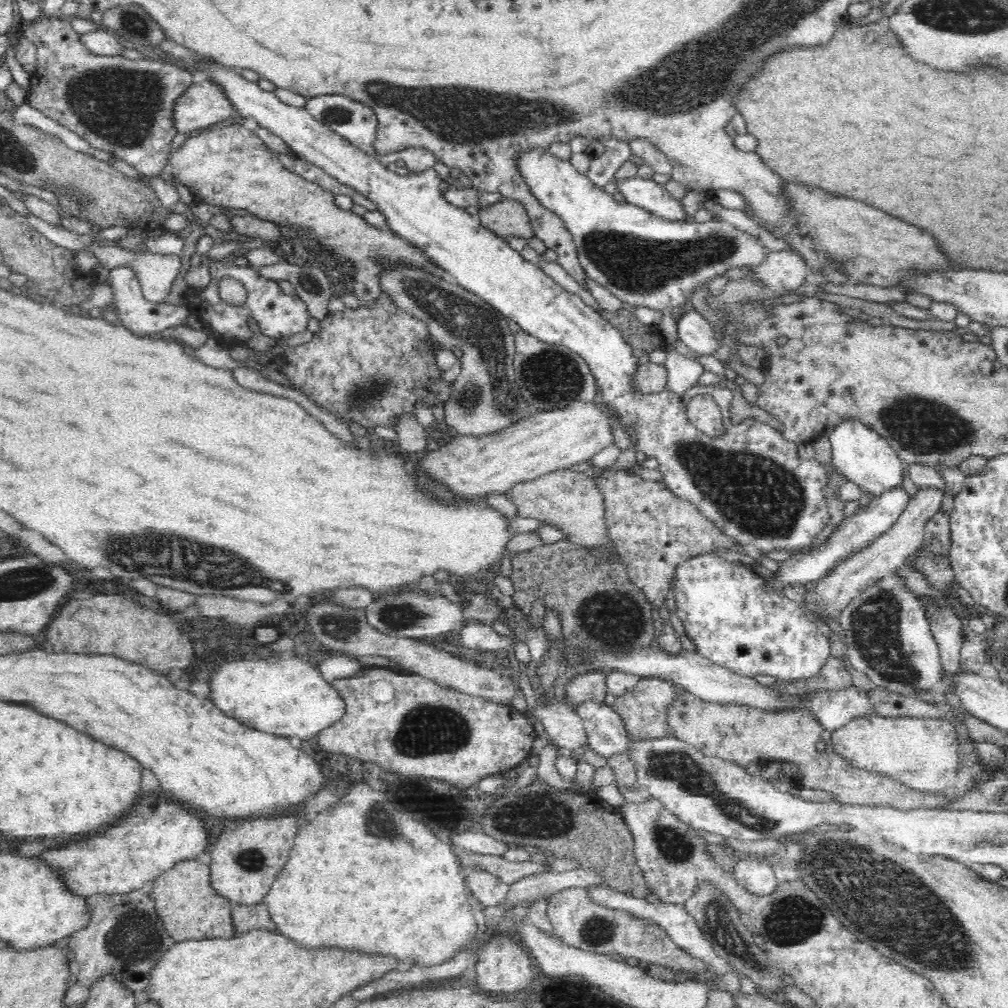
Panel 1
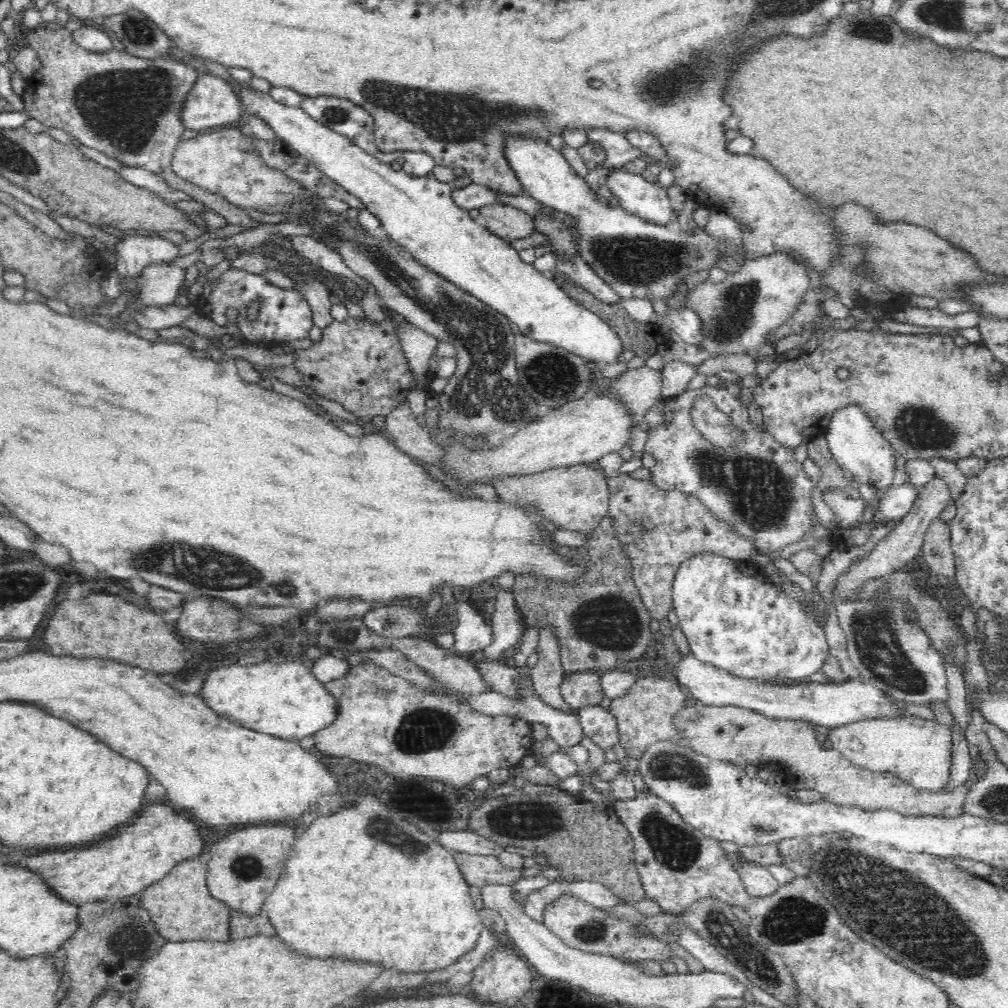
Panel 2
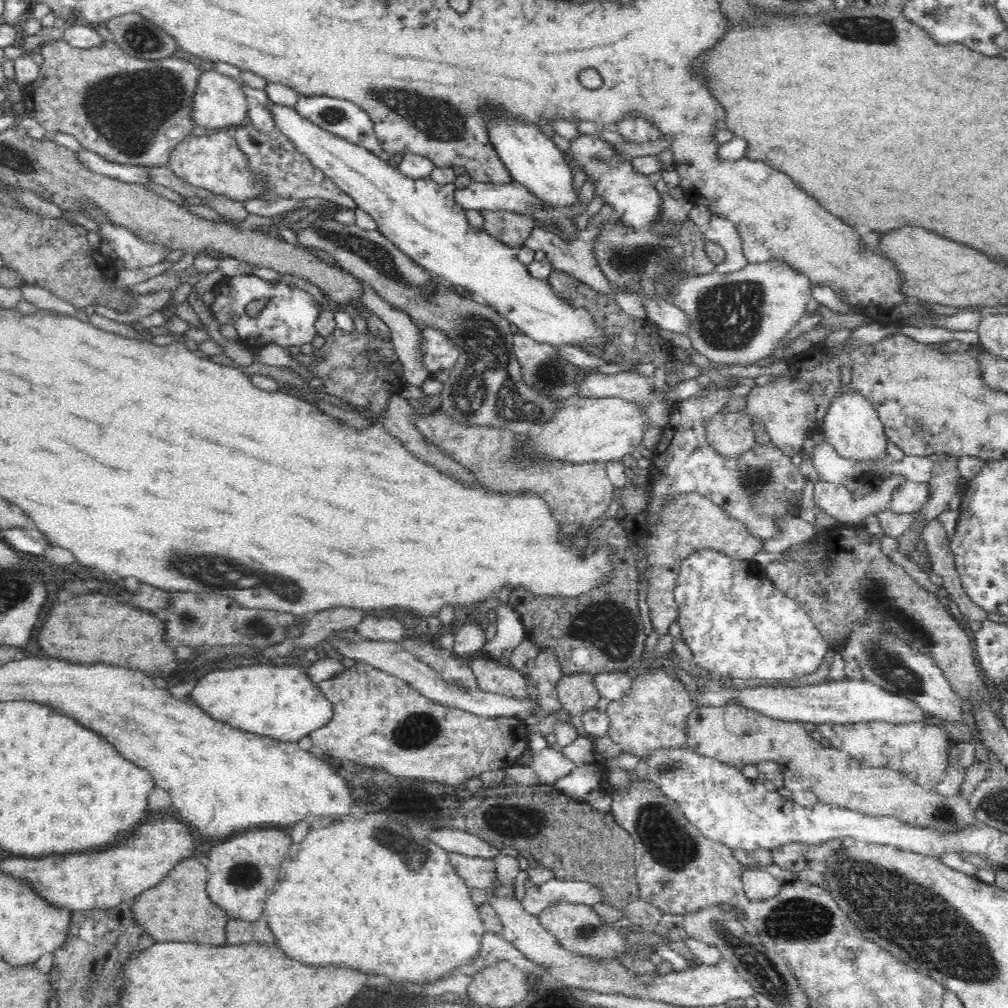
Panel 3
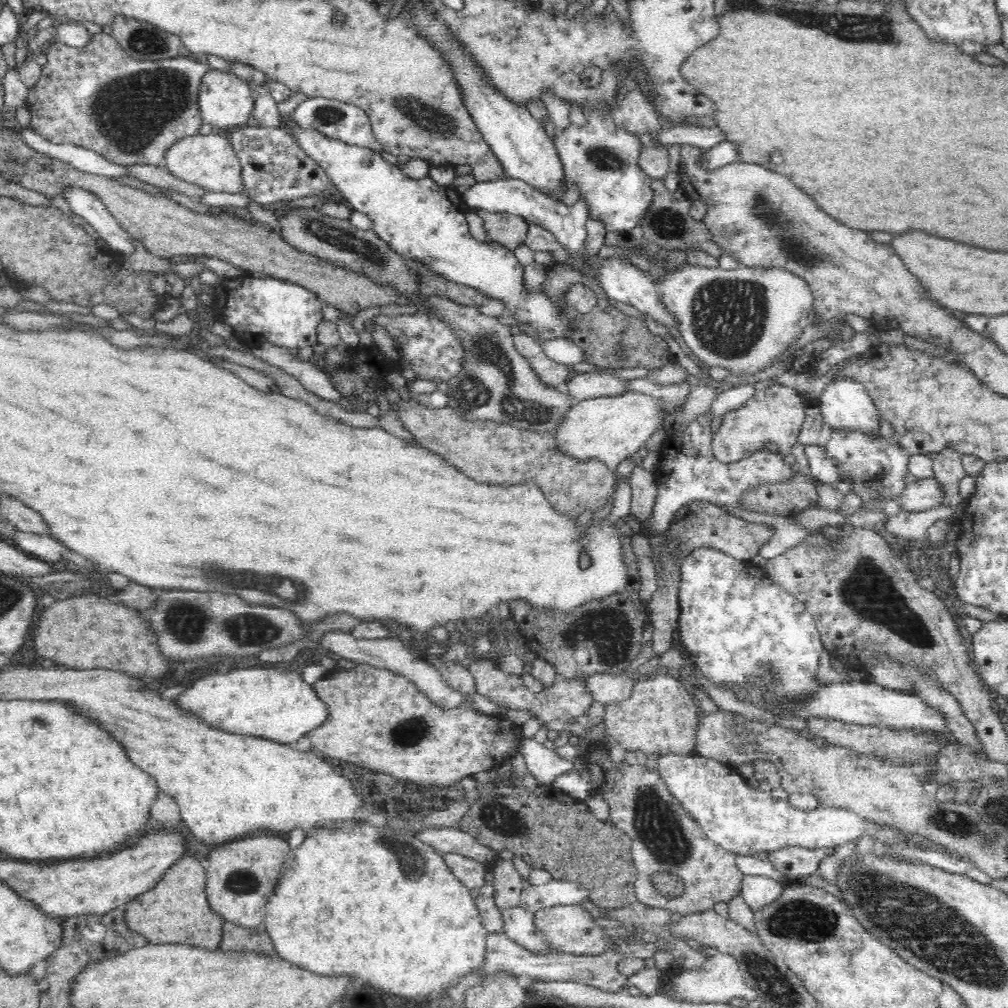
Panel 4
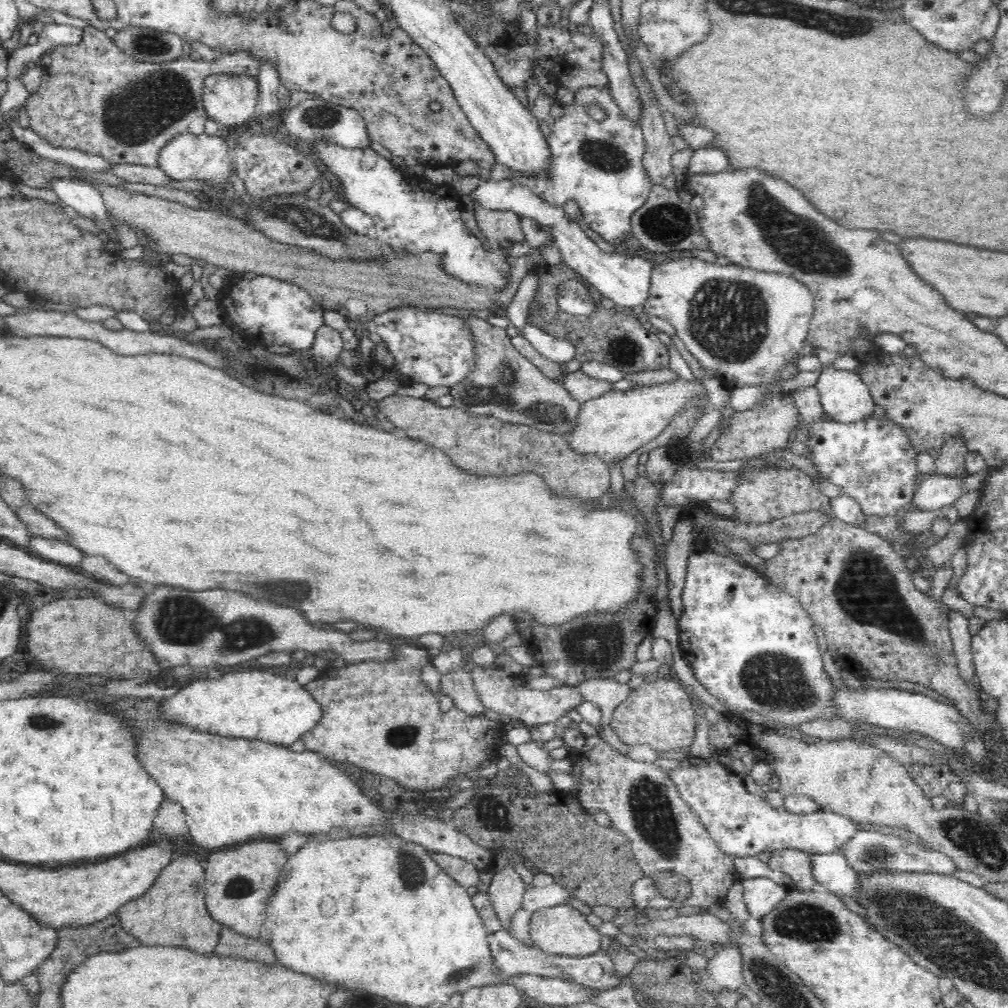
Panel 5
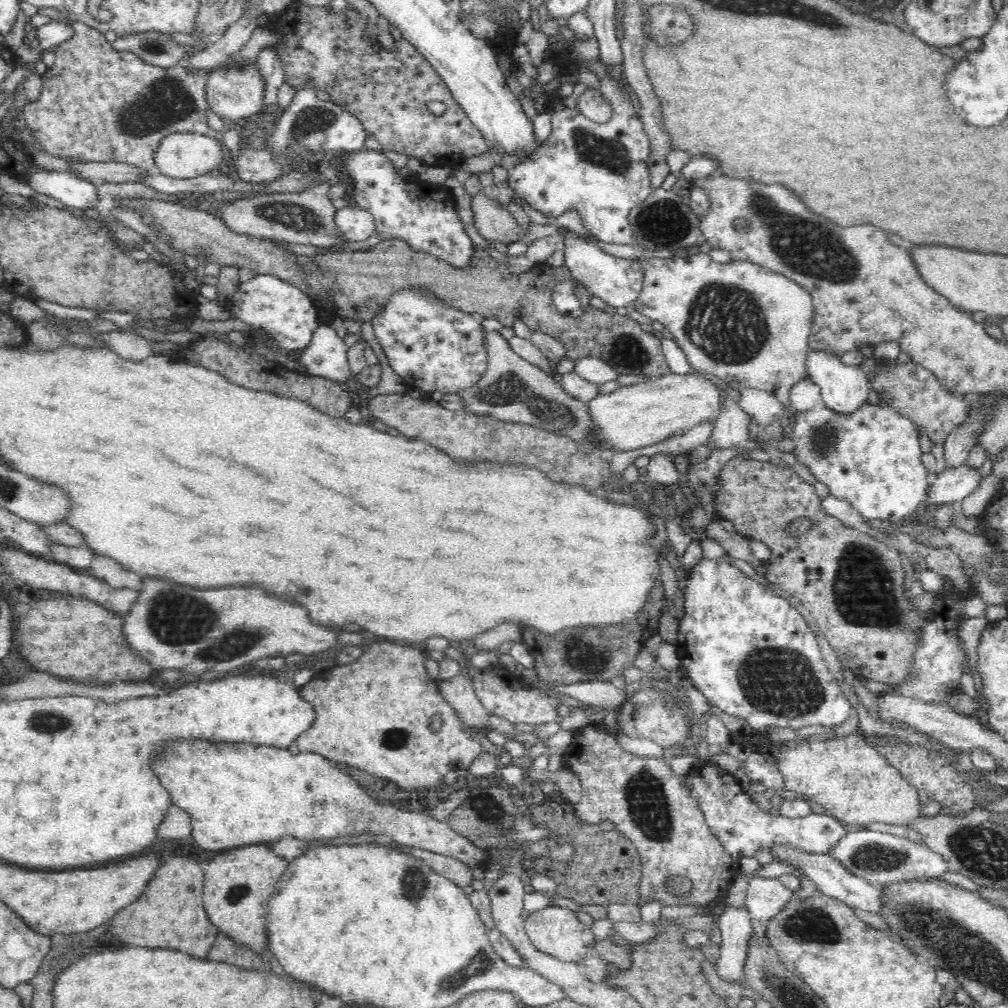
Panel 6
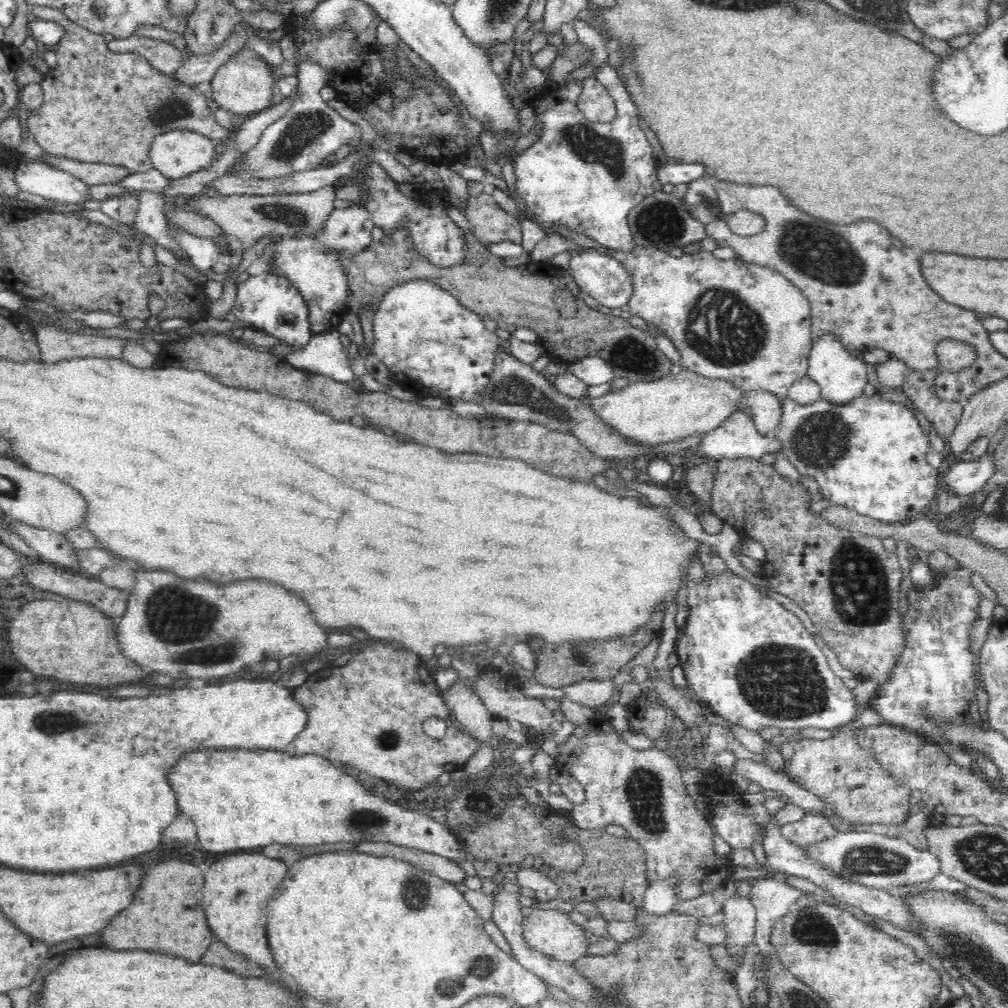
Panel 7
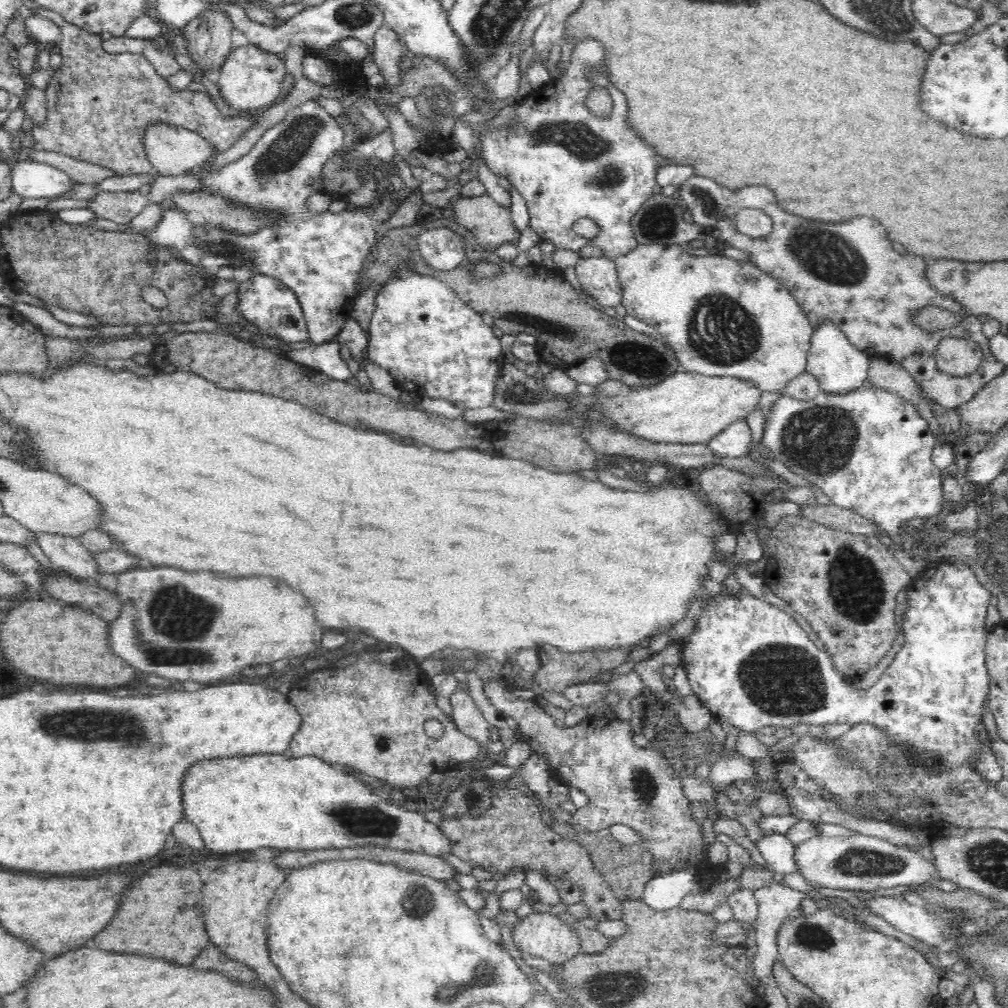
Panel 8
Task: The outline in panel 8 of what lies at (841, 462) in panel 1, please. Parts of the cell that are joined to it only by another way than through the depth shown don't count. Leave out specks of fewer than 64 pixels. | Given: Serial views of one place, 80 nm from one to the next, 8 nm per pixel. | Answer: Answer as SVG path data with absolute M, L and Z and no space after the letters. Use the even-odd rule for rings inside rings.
M824 318L813 328L807 356L808 373L820 382L821 390L830 395L842 395L854 391L867 380L870 362L873 359L860 348L856 348L847 336L830 319Z

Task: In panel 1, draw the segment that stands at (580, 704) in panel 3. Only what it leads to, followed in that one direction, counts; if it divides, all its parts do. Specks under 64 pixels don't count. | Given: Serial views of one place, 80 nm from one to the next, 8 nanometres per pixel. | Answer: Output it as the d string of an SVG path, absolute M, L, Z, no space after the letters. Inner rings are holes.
M593 670L587 673L578 673L564 684L564 700L573 707L583 702L594 701L602 703L607 695L606 672Z

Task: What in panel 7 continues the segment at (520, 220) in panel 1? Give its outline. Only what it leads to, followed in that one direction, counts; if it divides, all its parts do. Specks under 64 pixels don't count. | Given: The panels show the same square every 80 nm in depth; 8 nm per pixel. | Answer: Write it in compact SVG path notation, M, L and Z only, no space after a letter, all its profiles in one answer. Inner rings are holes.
M491 194L469 197L464 212L472 234L484 246L502 241L522 242L517 215L502 210Z

